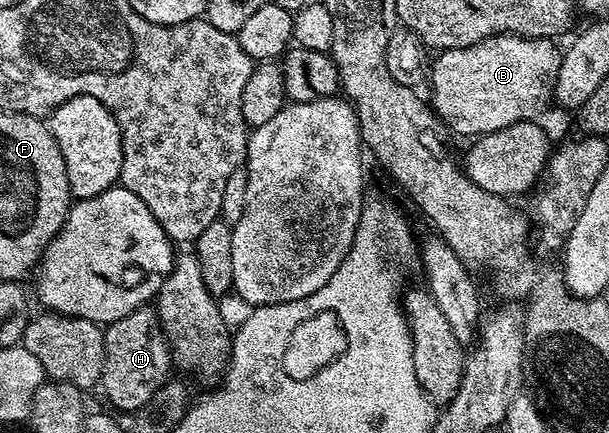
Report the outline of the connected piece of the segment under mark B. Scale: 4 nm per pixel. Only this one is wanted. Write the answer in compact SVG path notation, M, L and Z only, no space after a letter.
M493 35L490 39L480 41L476 45L468 45L467 47L457 47L456 49L448 49L439 54L439 59L433 60L432 66L428 71L428 88L430 87L429 102L432 104L438 118L446 124L447 128L455 136L470 135L469 137L477 137L487 135L496 129L504 129L508 125L516 125L523 121L530 121L545 111L548 104L554 97L554 86L556 85L556 73L560 73L560 61L562 60L562 51L557 47L554 39L525 39L523 35Z

